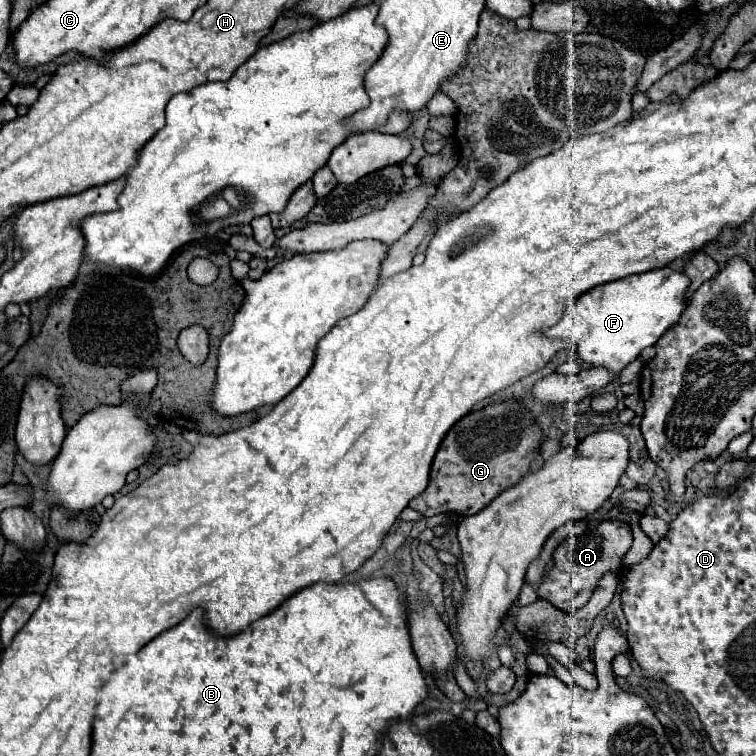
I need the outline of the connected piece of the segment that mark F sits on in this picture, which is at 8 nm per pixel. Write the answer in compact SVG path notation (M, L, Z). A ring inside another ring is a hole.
M669 266L595 286L581 294L569 306L563 320L545 330L545 336L571 340L583 362L589 366L605 366L609 372L619 374L641 354L641 350L653 346L669 328L677 326L687 308L685 292L689 286L689 276L683 270L673 270Z

